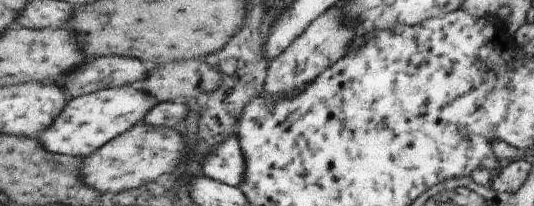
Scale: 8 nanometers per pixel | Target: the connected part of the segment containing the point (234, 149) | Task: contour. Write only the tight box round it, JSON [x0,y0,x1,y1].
[201,134,244,186]

